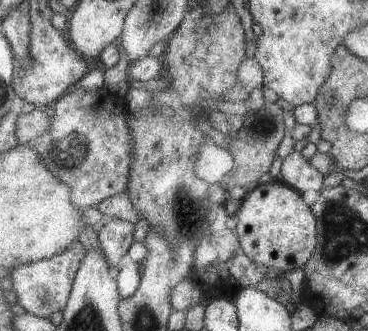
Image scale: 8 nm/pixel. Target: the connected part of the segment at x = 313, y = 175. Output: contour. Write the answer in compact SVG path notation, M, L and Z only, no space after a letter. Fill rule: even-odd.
M294 150L282 160L281 179L301 192L324 189L324 174L312 167L301 151Z

